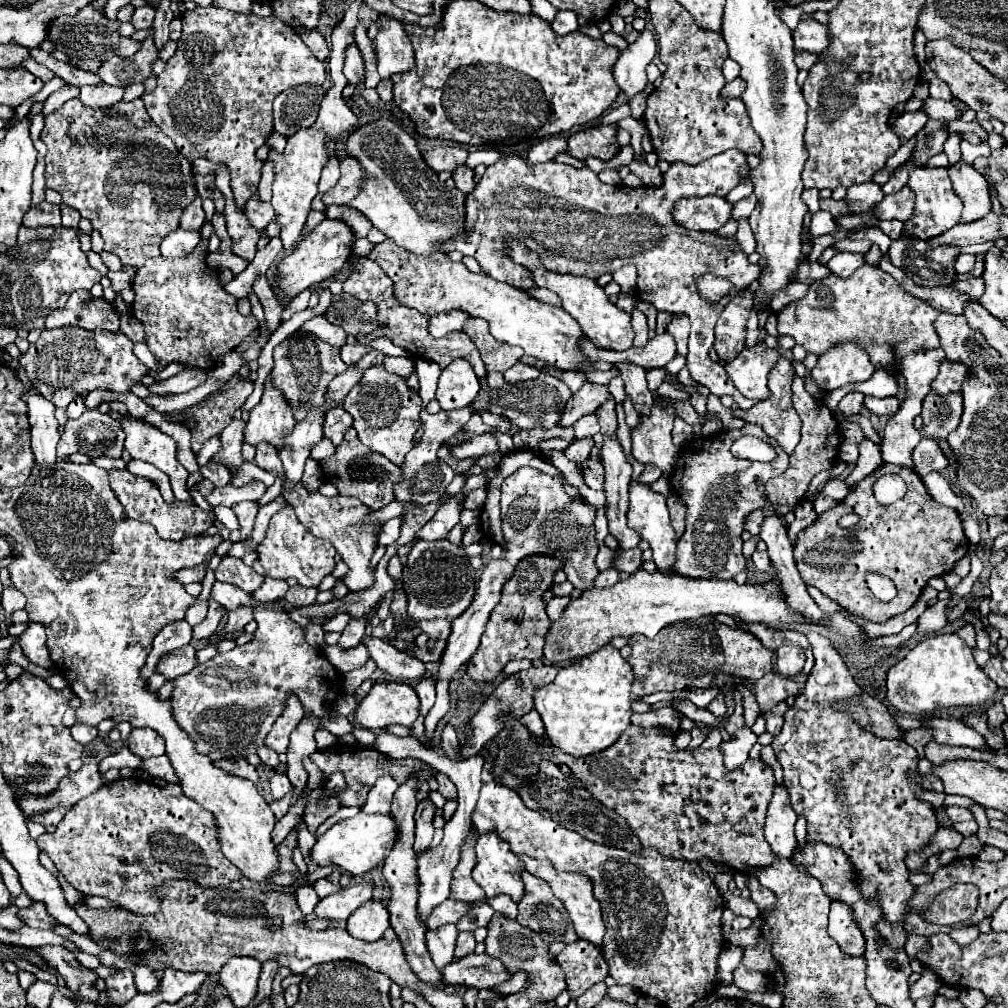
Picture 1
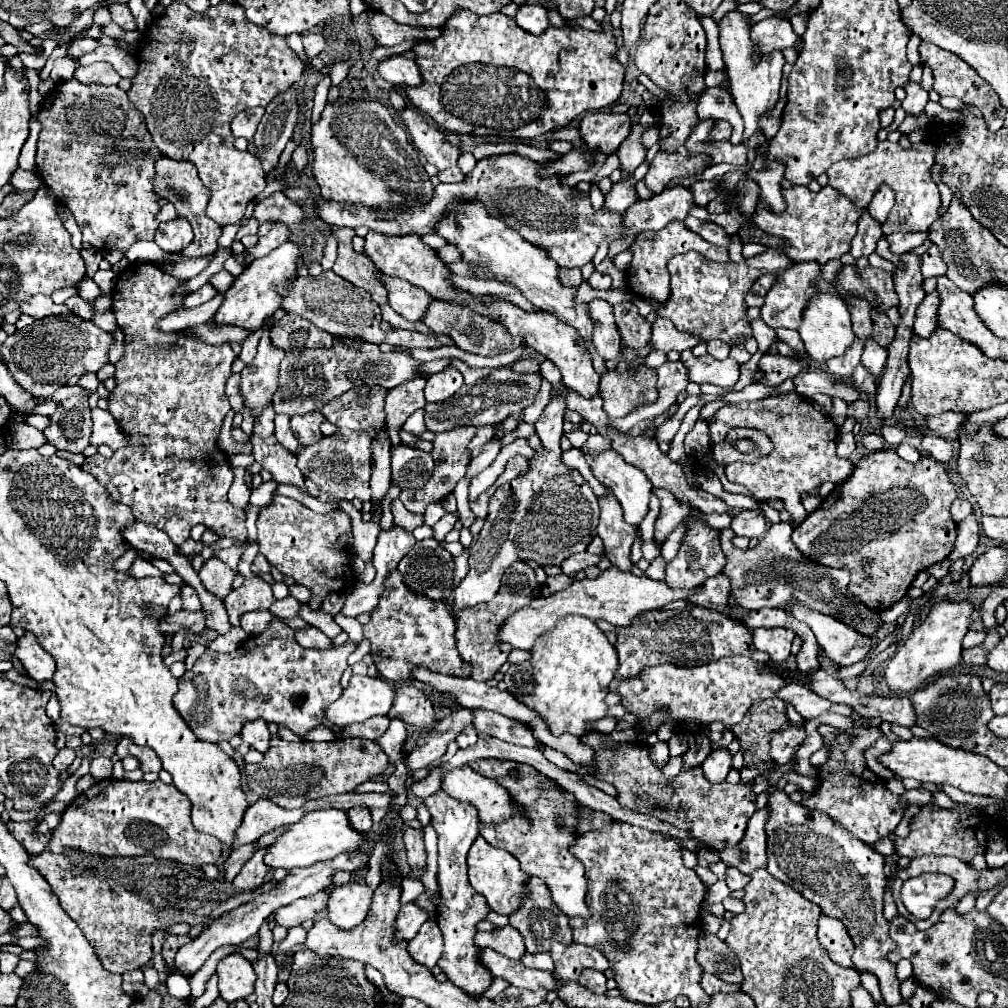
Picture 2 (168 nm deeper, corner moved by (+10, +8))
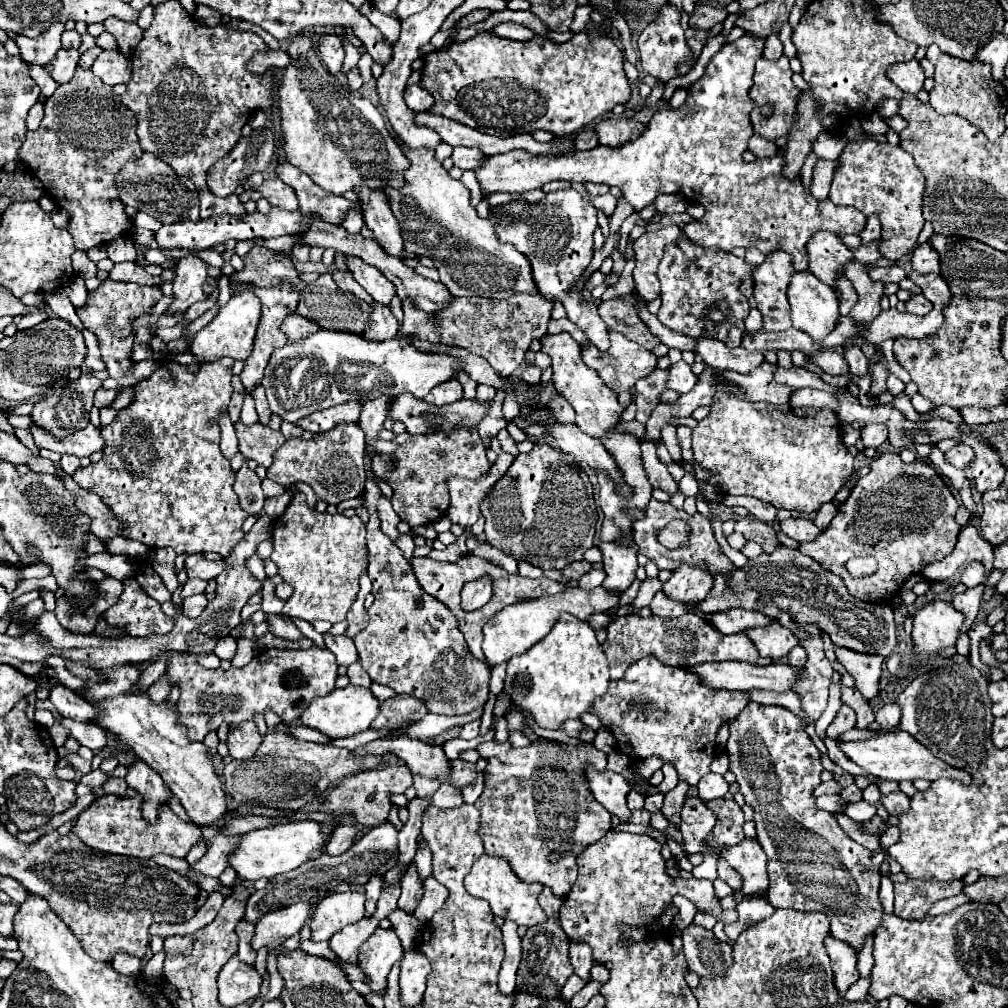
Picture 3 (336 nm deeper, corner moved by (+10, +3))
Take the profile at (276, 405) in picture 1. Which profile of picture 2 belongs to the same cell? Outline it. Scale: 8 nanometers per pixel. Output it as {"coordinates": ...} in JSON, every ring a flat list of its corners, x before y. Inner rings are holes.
{"coordinates":[[273,319,267,321,267,329,259,339,255,359,241,371,241,395,245,399,245,405,253,409,253,415,259,415,271,403,271,397,277,391,279,363,285,357,283,349,271,345,271,325]]}

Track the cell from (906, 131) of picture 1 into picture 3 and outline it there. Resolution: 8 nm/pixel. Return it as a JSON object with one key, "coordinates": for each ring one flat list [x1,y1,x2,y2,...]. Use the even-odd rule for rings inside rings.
{"coordinates":[[911,60,905,64,897,64,893,68,889,68,889,78,907,94,917,96,923,90,923,82,925,82,925,74,923,68]]}

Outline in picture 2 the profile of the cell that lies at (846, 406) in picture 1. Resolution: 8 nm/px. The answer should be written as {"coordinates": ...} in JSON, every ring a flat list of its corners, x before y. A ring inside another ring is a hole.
{"coordinates":[[855,337,855,343,853,347,849,347,849,351,837,359,829,359,827,363,827,369,831,375,835,375,835,379,841,379,841,381,847,381,853,373,853,369,857,367,857,363,861,363,861,353,863,353,863,345,865,345,865,339,859,339]]}

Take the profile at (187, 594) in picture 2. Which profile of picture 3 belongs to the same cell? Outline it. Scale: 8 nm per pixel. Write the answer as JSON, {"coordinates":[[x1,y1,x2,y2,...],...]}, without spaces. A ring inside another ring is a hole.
{"coordinates":[[189,578,181,590,181,598,189,598,193,594,201,594,205,590,207,582,205,580,199,580,199,578]]}

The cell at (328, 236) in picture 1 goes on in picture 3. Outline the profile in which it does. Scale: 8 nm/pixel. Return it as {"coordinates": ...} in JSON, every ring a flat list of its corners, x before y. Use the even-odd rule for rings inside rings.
{"coordinates":[[245,288,243,292,239,290,219,310,219,314,203,330,195,334,191,352,199,358,199,362,213,362,213,360,219,360,221,356,231,356,233,360,245,360,253,350,253,340,259,326,259,318,261,318,261,302,255,296,255,292,251,288]]}

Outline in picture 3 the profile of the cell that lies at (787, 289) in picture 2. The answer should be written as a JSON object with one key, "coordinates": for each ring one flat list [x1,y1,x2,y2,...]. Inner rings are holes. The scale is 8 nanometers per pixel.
{"coordinates":[[773,252,753,272,755,302,763,314,763,332,777,332,791,328,787,288,795,274,795,268,785,252]]}

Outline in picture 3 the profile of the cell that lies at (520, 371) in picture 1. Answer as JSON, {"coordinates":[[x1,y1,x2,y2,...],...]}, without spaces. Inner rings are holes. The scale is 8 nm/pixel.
{"coordinates":[[531,364,531,366,527,366,527,368,523,370,521,378,523,378,527,384,539,384,539,382,541,382,541,370,539,370,535,364]]}

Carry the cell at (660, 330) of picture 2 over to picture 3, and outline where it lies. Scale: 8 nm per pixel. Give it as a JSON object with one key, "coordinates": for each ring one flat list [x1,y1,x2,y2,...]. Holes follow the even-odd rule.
{"coordinates":[[701,336,695,340,695,354,701,356,701,360,711,366,711,368,721,368,721,370,735,370,741,374,751,372,763,362,761,352,751,352,745,348,727,348,721,344,721,340,713,340,707,336]]}

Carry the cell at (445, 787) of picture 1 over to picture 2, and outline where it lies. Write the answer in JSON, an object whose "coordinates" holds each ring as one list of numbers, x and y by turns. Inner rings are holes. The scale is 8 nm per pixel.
{"coordinates":[[437,791,435,795,427,797,423,803,431,813,431,823,439,837,439,877,437,879,441,887,441,903,435,921,441,929,445,949,437,965,455,987,461,987,461,991,465,991,467,995,477,995,479,999,489,989,493,977,489,975,489,969,485,969,485,965,481,963,479,949,473,941,477,933,477,923,487,917,489,907,485,899,481,899,481,895,477,895,473,887,469,887,469,881,465,879,467,851,473,845,473,841,479,837,477,809,471,803,461,803,457,799,451,799,449,795,445,795,445,791]]}

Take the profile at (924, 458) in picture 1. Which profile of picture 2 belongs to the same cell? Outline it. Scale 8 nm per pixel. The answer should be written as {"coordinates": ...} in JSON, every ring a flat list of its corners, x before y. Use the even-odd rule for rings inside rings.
{"coordinates":[[929,435,921,437,921,449,923,449,929,457,933,457,935,461,939,461,939,463,947,463,947,461,951,461,951,457,953,457,953,447,951,447,951,443,947,443,947,441,941,439,941,437,929,437]]}

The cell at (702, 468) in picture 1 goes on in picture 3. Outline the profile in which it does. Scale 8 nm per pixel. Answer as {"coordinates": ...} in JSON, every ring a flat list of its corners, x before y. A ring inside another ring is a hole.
{"coordinates":[[683,564,663,584,663,592,671,600,679,600,679,602,699,602,713,588,713,580,715,578,709,576,709,570,707,568]]}

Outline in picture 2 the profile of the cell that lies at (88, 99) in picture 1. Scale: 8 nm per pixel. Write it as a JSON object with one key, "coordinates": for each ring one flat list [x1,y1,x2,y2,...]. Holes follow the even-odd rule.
{"coordinates":[[93,63,87,67,77,67,75,79,81,83,101,83,101,85,117,85,121,75,109,63]]}

